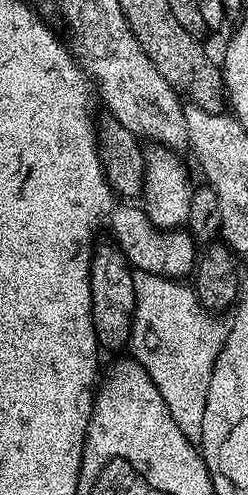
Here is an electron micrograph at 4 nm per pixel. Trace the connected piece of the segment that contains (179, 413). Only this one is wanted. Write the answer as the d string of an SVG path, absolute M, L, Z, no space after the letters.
M139 271L133 272L132 278L131 356L154 379L154 387L162 391L162 399L166 399L166 407L182 435L198 443L202 439L202 415L206 415L210 379L224 340L228 338L229 326L225 322L223 325L219 316L203 309L191 284Z

